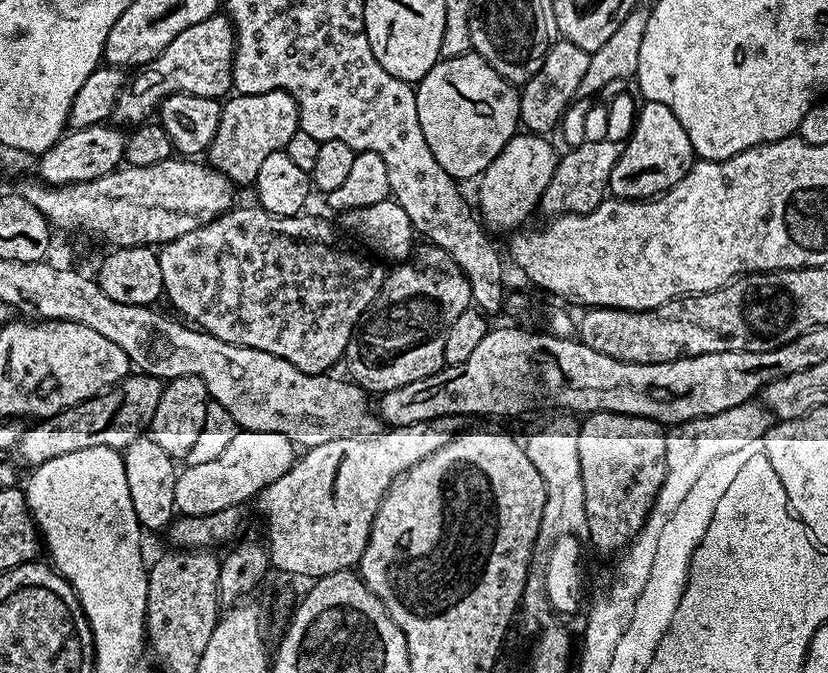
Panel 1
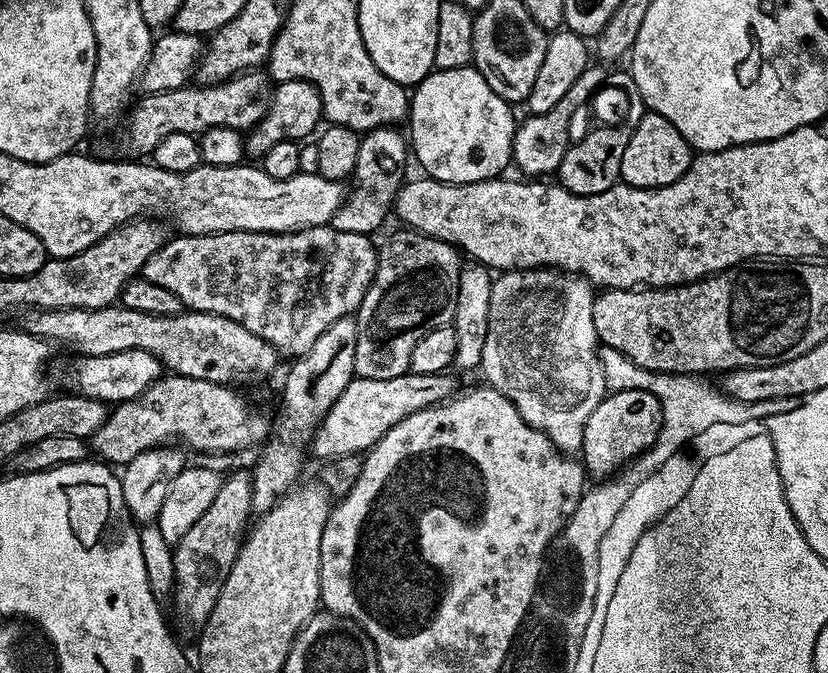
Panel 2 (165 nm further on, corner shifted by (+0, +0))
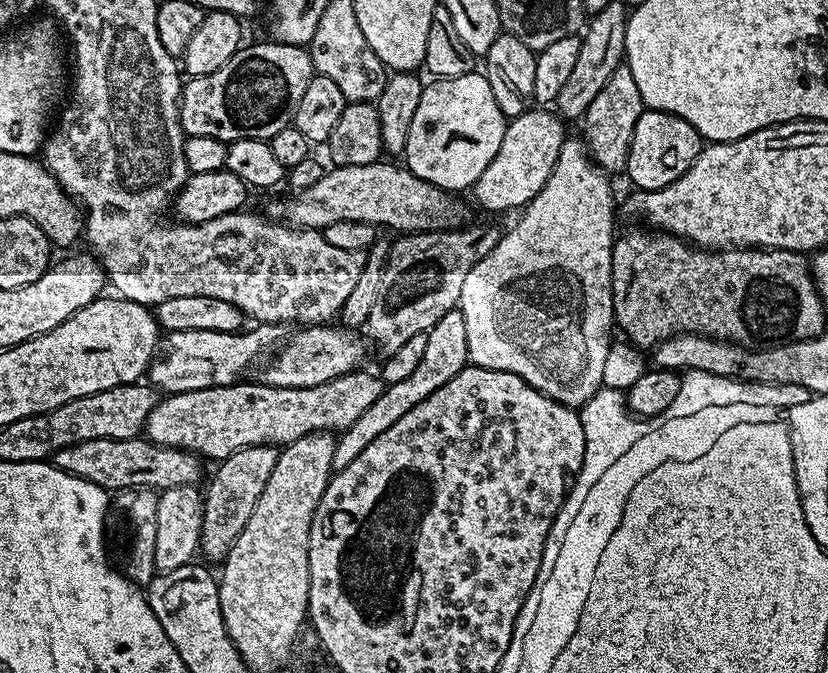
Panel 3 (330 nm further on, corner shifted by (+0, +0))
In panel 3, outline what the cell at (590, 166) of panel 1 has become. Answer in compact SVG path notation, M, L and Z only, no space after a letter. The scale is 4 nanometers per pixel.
M627 66L614 70L614 74L610 74L610 82L606 82L602 90L598 90L598 98L590 102L582 117L582 139L588 146L589 156L596 161L599 168L609 174L623 173L627 169L634 126L638 126L638 118L645 110L642 94L638 94L638 85L634 82L634 74L630 74Z

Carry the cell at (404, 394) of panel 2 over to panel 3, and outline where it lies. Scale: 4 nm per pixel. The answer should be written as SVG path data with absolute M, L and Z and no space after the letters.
M364 371L347 372L344 376L313 388L275 388L263 382L257 384L237 382L225 388L174 392L157 399L154 410L150 410L146 436L154 444L161 444L167 448L182 448L186 452L196 453L205 461L219 462L230 454L250 446L259 444L283 446L311 432L339 434L354 426L354 422L358 422L358 418L362 418L362 414L370 410L373 402L378 402L378 398L385 390L386 385L379 375L371 376Z

